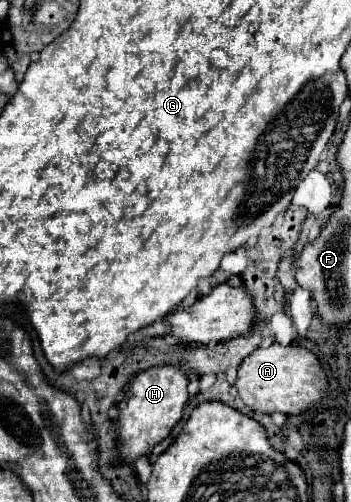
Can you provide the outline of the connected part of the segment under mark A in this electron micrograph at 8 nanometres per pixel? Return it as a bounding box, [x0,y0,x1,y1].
[234,343,328,415]

